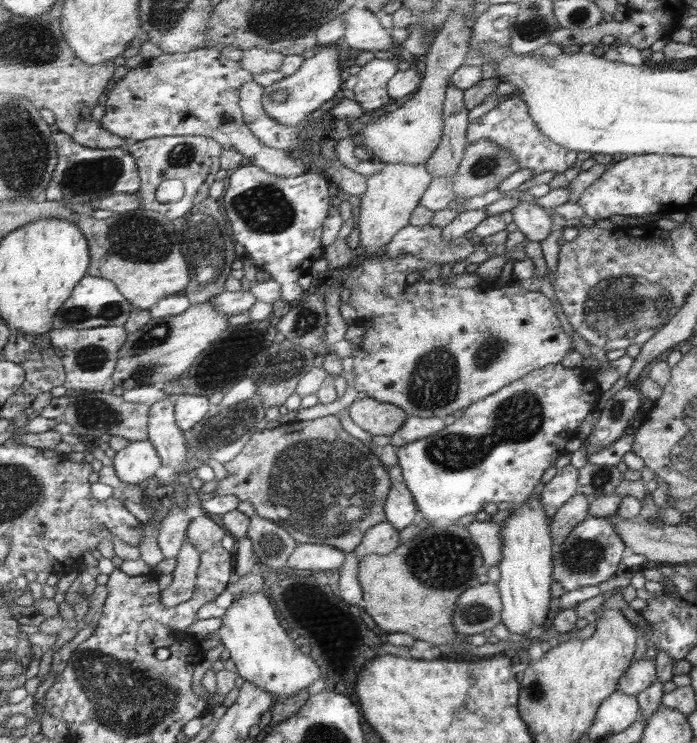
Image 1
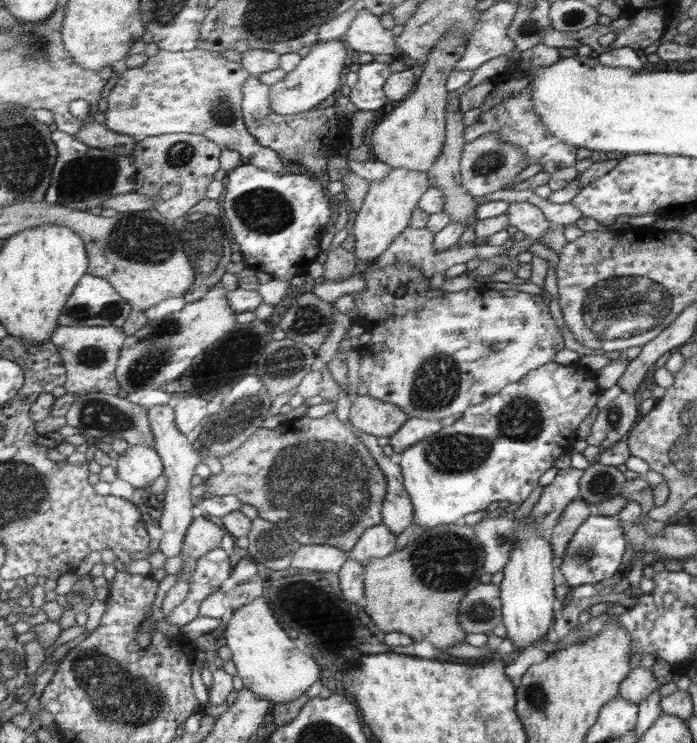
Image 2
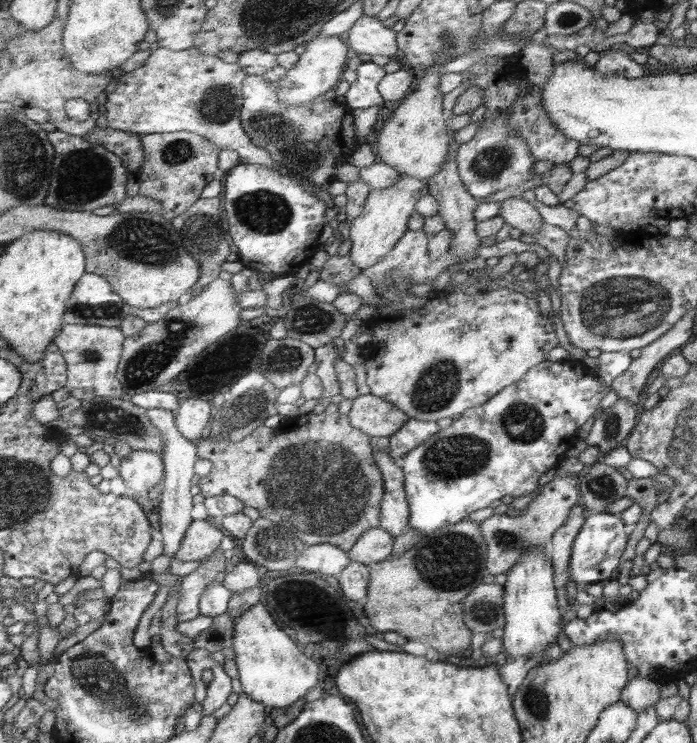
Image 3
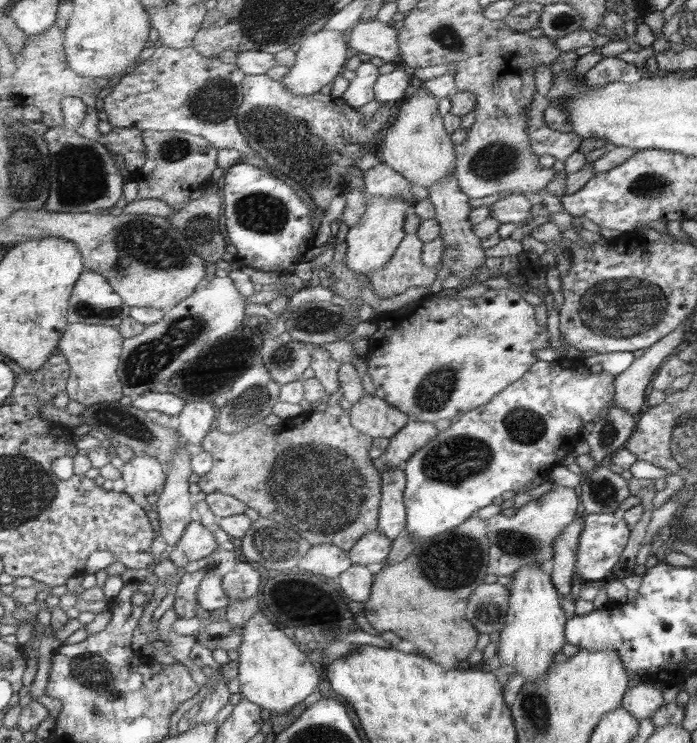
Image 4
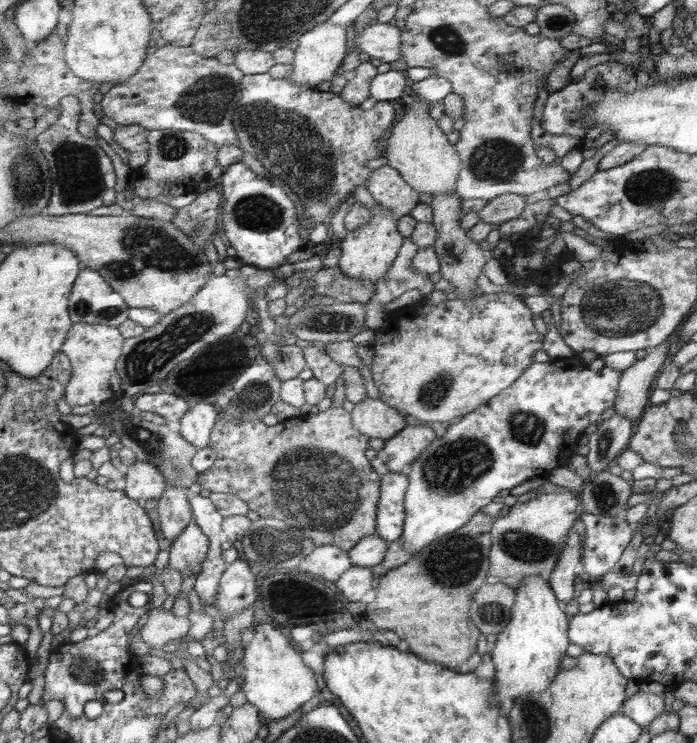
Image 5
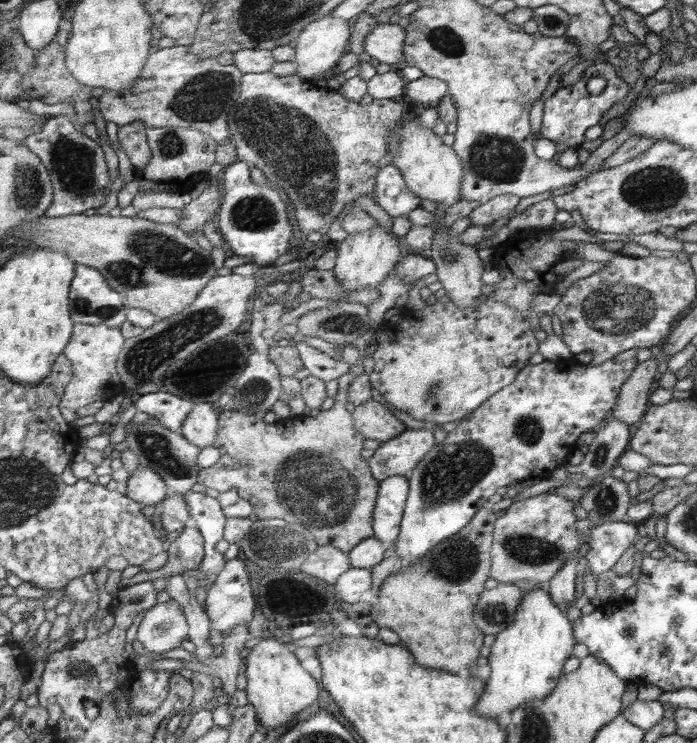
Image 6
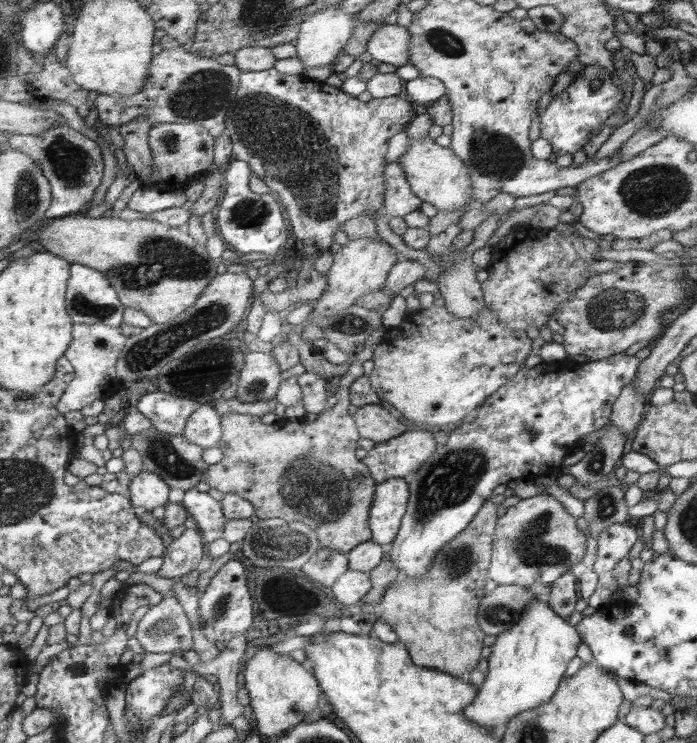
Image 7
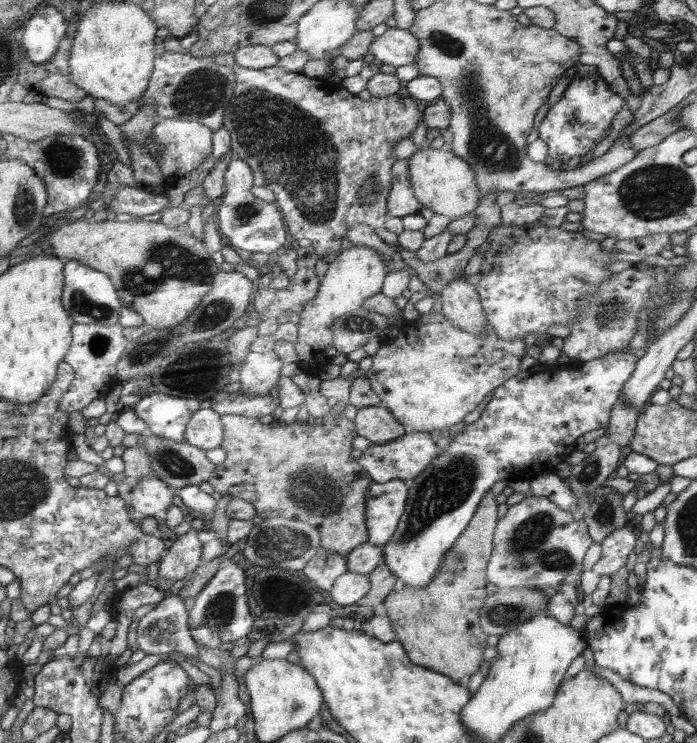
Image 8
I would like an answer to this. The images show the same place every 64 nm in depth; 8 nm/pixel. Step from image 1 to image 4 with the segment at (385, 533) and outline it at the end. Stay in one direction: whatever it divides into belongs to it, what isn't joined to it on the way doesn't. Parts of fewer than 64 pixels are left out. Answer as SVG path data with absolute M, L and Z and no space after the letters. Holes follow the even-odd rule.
M376 529L360 537L348 553L354 564L369 567L373 564L384 563L388 558L391 546L390 538Z

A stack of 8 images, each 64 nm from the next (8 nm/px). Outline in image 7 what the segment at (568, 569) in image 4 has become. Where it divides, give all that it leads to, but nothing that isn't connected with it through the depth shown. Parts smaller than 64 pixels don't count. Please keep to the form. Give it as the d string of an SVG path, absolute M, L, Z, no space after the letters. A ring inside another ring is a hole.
M566 571L557 582L550 583L550 596L548 596L548 604L558 612L558 615L568 620L574 606L578 600L576 594L576 583L578 581L579 571Z

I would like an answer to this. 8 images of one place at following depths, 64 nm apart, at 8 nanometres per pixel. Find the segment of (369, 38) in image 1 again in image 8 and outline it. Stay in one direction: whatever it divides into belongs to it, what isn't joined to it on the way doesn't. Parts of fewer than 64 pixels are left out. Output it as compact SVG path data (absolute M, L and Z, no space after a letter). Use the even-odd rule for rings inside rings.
M388 27L384 34L370 43L369 52L383 63L398 68L416 63L420 46L417 37L409 29Z

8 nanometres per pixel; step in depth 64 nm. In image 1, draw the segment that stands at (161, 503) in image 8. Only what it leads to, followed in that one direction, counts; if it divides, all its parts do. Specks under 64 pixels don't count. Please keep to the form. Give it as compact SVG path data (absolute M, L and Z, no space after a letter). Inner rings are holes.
M148 439L129 442L128 446L116 451L113 459L115 474L129 486L156 476L161 465L161 458Z

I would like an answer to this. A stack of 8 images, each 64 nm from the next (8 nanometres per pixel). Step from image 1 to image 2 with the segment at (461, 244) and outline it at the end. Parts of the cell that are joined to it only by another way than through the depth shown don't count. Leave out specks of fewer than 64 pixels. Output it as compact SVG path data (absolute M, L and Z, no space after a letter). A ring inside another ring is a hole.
M406 228L401 235L398 235L398 238L394 239L394 242L390 244L389 250L386 250L385 254L382 254L380 258L376 259L374 264L370 265L370 268L366 269L378 269L378 267L382 267L382 265L388 265L392 263L396 263L398 261L410 261L414 267L418 267L420 271L422 271L422 275L427 278L431 278L433 274L437 272L446 271L450 266L454 266L454 264L462 264L462 262L468 262L468 260L473 258L480 259L489 259L493 256L499 255L503 252L508 252L508 250L513 246L515 240L511 239L508 242L504 242L501 246L491 246L488 244L470 244L470 243L462 243L460 245L460 241L454 243L452 247L448 249L444 249L444 251L436 251L434 249L434 232L427 230L427 228Z

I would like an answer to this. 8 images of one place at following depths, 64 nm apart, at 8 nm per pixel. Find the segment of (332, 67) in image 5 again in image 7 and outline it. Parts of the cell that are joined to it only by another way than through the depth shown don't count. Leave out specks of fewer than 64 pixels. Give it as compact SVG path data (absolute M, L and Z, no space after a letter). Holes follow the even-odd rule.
M339 5L326 6L318 12L314 12L314 16L310 16L308 20L301 23L301 35L295 40L297 56L302 60L305 70L314 70L320 66L331 66L332 62L338 58L338 54L345 50L344 46L352 36L352 14L346 14Z

